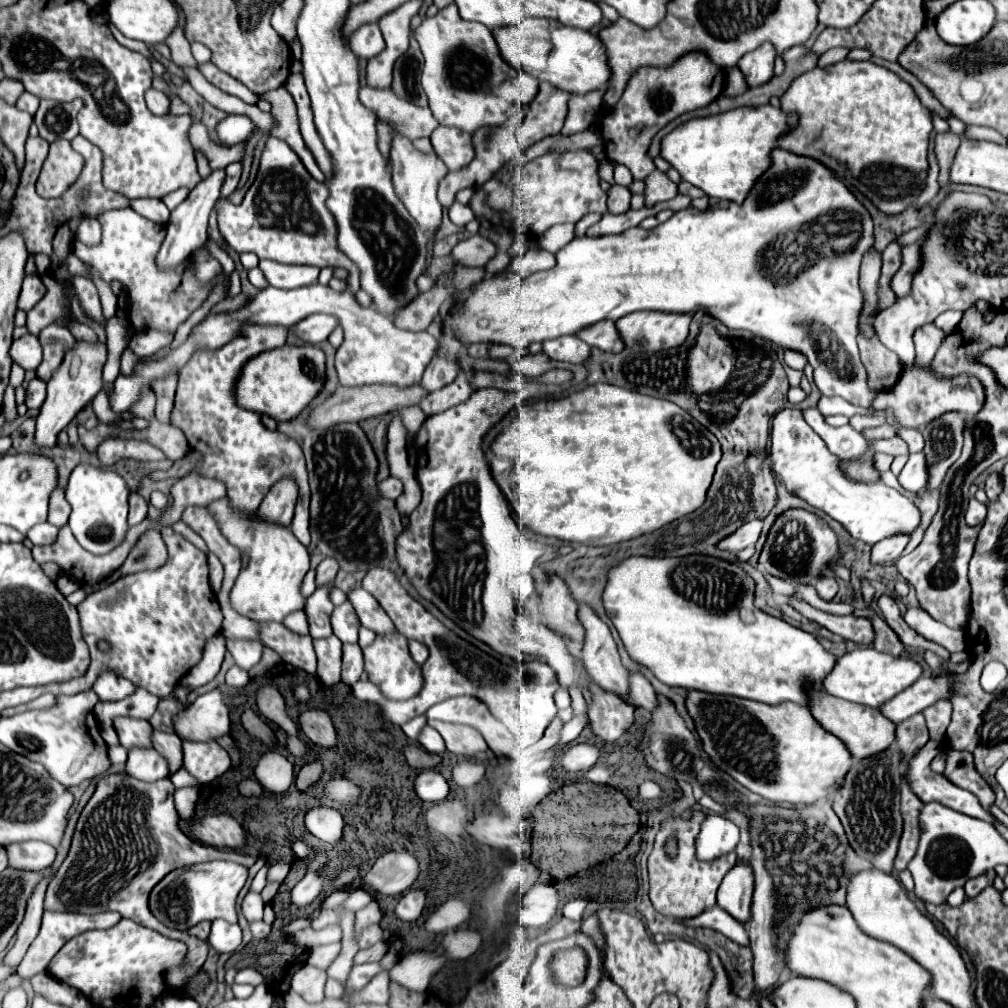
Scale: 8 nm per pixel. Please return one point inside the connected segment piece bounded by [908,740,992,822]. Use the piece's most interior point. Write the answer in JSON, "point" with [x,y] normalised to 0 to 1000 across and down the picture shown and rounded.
{"point":[925,781]}

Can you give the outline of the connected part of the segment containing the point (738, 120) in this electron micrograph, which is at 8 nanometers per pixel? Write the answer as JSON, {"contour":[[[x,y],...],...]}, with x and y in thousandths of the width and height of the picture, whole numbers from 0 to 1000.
{"contour":[[[764,103],[728,107],[728,109],[710,113],[710,115],[688,117],[688,119],[677,123],[675,127],[665,131],[657,139],[655,153],[675,171],[677,179],[692,185],[702,194],[718,196],[718,198],[726,198],[730,202],[736,202],[738,196],[744,192],[746,185],[752,181],[752,177],[766,165],[766,149],[770,147],[772,137],[786,131],[790,127],[790,123],[792,123],[790,111],[778,111],[778,109],[774,111],[774,107],[768,107]]]}

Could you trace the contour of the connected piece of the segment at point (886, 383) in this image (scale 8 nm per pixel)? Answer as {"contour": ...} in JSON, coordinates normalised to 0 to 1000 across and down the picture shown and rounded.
{"contour":[[[851,329],[851,345],[853,357],[861,371],[863,387],[883,389],[895,371],[893,355],[881,345],[877,345],[869,331],[857,333],[857,329]]]}

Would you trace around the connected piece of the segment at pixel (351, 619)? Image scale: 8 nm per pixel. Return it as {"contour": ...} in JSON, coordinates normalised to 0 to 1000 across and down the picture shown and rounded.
{"contour":[[[341,597],[339,601],[331,603],[331,607],[329,607],[329,625],[339,637],[353,639],[355,637],[355,623],[357,623],[357,615],[355,615],[355,611],[353,611],[347,597]]]}

